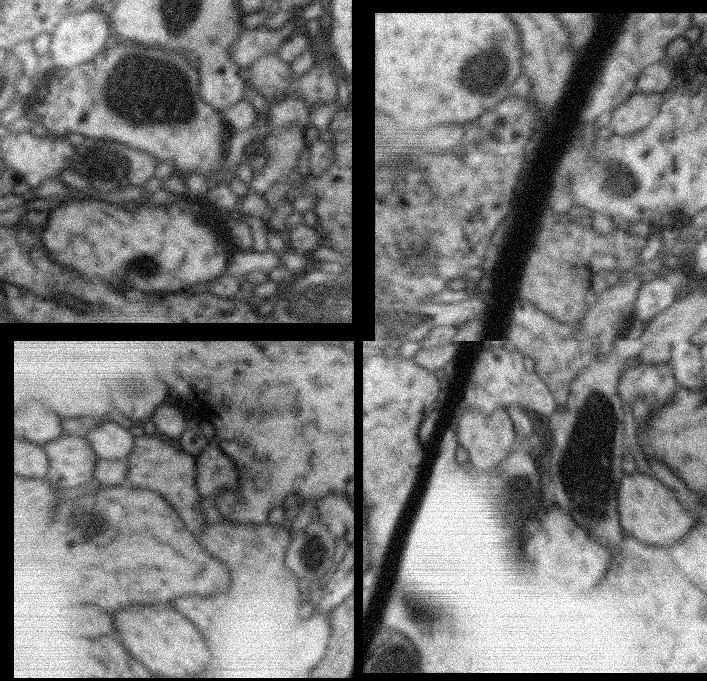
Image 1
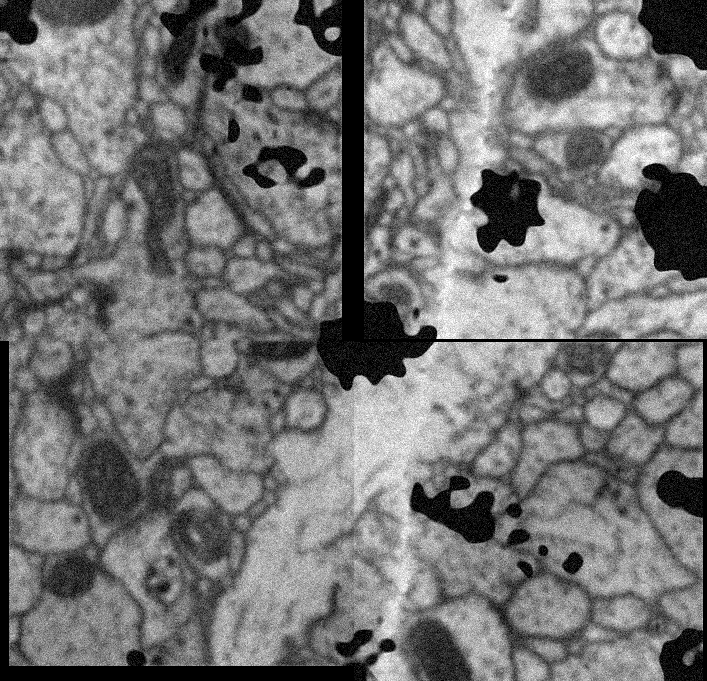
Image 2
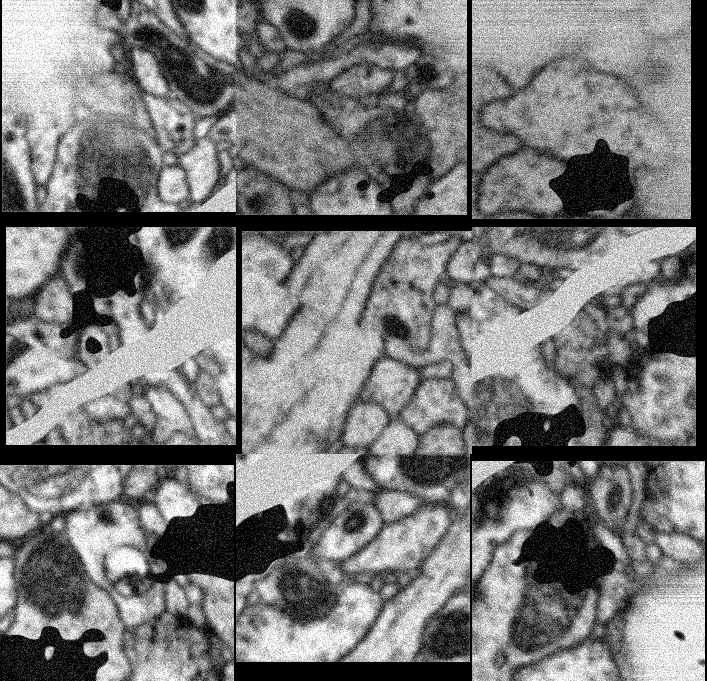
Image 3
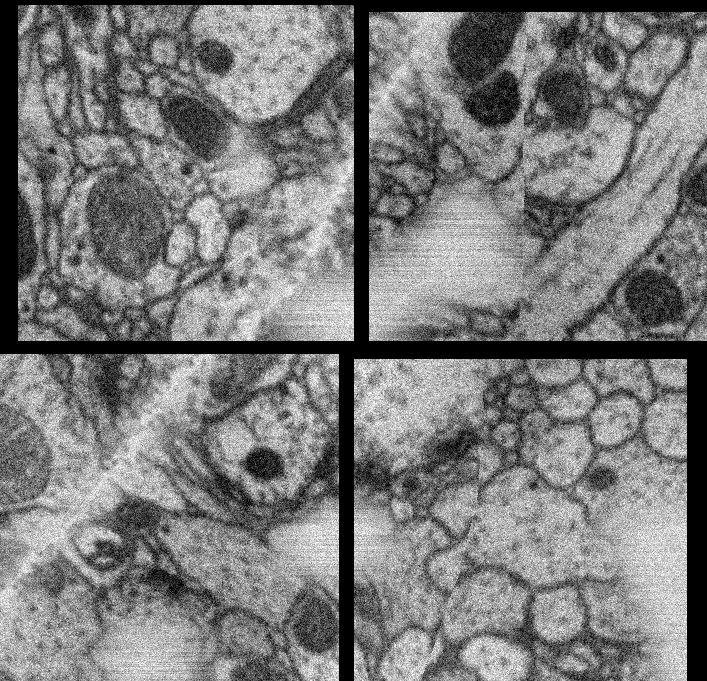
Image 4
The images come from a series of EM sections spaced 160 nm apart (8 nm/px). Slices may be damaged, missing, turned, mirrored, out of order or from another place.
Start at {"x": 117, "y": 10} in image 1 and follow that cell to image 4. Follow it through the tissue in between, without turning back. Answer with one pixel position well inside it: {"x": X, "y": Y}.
{"x": 489, "y": 66}

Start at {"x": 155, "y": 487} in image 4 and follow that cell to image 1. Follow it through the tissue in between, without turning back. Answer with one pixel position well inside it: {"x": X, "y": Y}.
{"x": 487, "y": 440}

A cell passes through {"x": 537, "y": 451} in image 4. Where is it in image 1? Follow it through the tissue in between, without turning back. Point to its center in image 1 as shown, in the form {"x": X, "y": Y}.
{"x": 72, "y": 459}

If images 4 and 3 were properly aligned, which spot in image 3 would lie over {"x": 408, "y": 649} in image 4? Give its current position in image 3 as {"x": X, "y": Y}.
{"x": 444, "y": 183}

